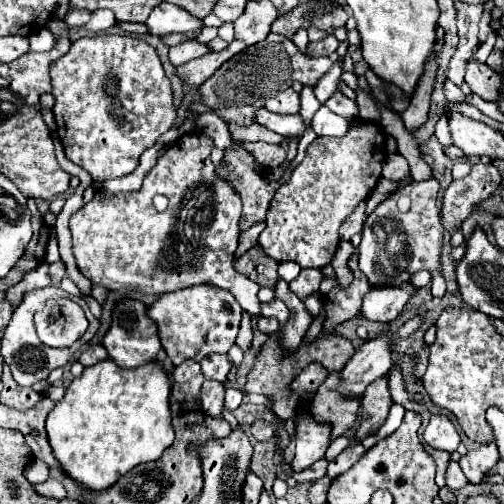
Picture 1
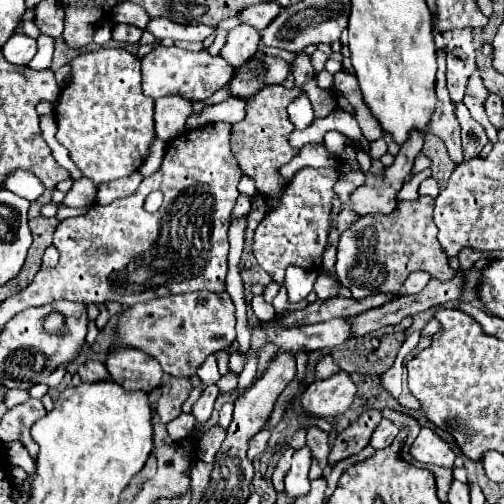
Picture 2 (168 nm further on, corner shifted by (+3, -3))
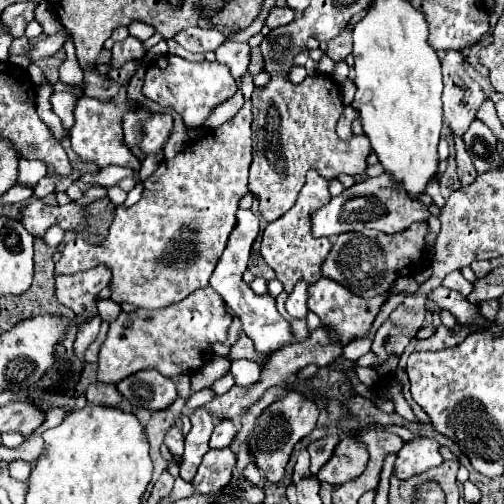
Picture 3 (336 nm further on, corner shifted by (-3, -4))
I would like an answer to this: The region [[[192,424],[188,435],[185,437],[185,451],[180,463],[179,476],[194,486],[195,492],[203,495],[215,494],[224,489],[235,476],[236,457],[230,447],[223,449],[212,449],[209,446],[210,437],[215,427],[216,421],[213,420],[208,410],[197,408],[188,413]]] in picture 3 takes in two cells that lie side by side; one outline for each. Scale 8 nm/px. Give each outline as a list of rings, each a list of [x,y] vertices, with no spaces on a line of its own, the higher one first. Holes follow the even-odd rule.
[[[205,408],[194,409],[188,416],[192,429],[185,437],[185,451],[179,467],[179,476],[191,484],[200,462],[211,448],[209,442],[216,421]]]
[[[230,447],[210,448],[198,466],[191,485],[203,495],[215,494],[224,489],[235,476],[236,457]]]

